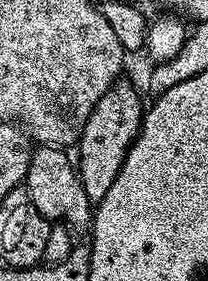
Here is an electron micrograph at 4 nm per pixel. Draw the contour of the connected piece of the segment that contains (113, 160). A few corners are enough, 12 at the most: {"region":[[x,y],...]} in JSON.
{"region":[[116,81],[77,142],[79,181],[109,195],[143,126],[138,91]]}

